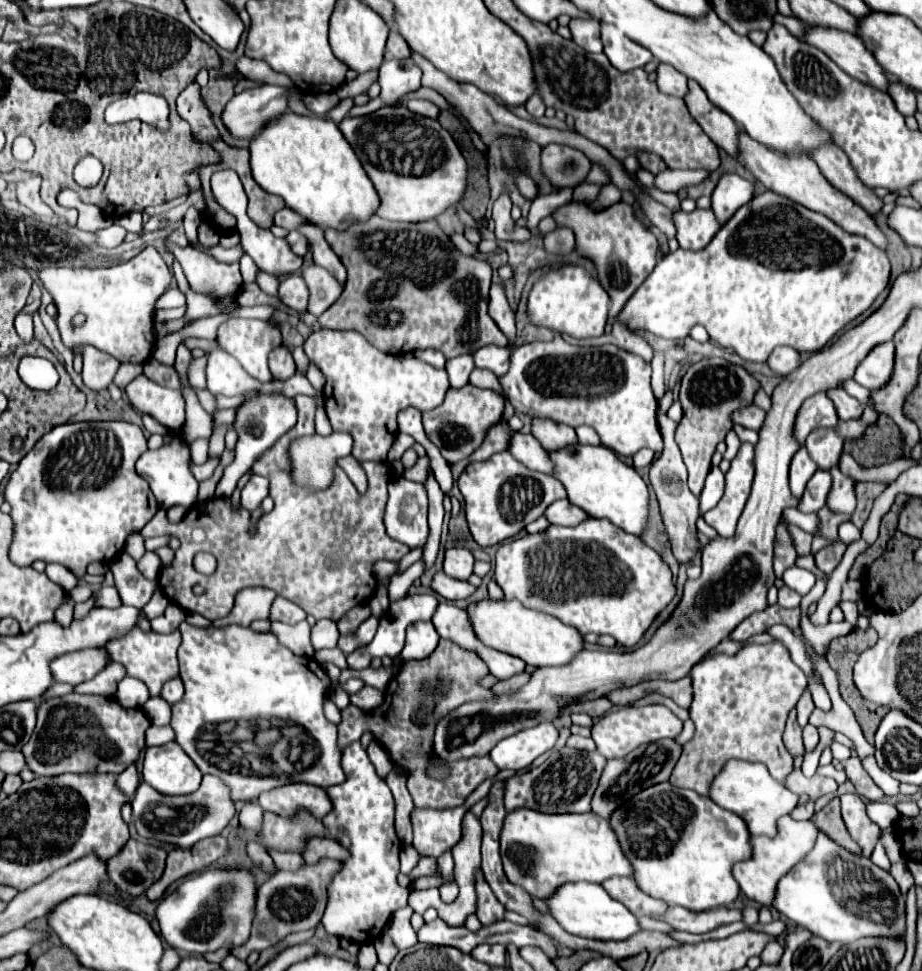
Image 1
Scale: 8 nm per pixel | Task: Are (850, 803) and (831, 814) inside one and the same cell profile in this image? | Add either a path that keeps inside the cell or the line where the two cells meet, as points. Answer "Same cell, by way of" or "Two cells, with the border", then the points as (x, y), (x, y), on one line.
Two cells, with the border (839, 795), (845, 826), (853, 840), (860, 846), (862, 855)

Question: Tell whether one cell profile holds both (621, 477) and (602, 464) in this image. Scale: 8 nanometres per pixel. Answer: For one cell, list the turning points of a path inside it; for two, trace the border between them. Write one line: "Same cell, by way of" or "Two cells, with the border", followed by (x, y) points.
Same cell, by way of (610, 474)

